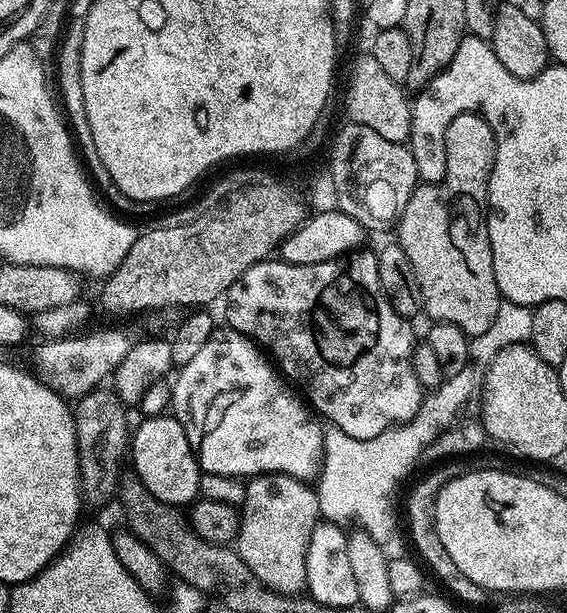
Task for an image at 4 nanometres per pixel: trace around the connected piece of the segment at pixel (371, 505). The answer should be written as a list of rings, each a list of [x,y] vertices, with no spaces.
[[[504,300],[498,306],[498,318],[494,318],[494,326],[490,326],[490,330],[486,330],[486,334],[478,334],[477,336],[471,337],[470,340],[470,354],[468,355],[469,362],[466,366],[462,366],[462,370],[458,370],[458,374],[454,374],[453,376],[447,377],[444,383],[440,385],[439,388],[429,391],[427,395],[425,395],[424,399],[420,402],[420,409],[418,410],[418,414],[415,416],[413,420],[408,421],[406,424],[401,424],[394,428],[388,428],[382,434],[378,434],[374,438],[366,438],[365,440],[359,440],[358,438],[350,438],[350,434],[346,434],[342,430],[338,430],[338,426],[334,426],[333,424],[328,424],[327,427],[323,429],[322,432],[322,467],[318,473],[318,481],[320,480],[320,484],[318,483],[318,495],[320,498],[320,514],[321,517],[325,521],[339,524],[341,526],[348,526],[348,523],[351,520],[357,520],[359,527],[363,529],[363,531],[367,532],[369,536],[372,536],[373,539],[384,542],[388,535],[392,532],[392,495],[396,492],[396,480],[400,480],[404,475],[407,474],[408,471],[411,470],[415,465],[417,466],[418,461],[420,459],[420,455],[422,454],[422,450],[428,443],[434,442],[436,436],[442,434],[452,425],[456,424],[457,421],[464,418],[472,418],[477,415],[480,411],[480,397],[484,394],[484,375],[486,374],[486,370],[490,366],[490,362],[494,362],[494,358],[498,354],[498,350],[506,350],[506,346],[514,346],[515,344],[522,344],[528,341],[531,341],[532,335],[530,334],[530,326],[532,325],[532,308],[527,304],[515,304],[514,302],[510,302],[509,300]]]

